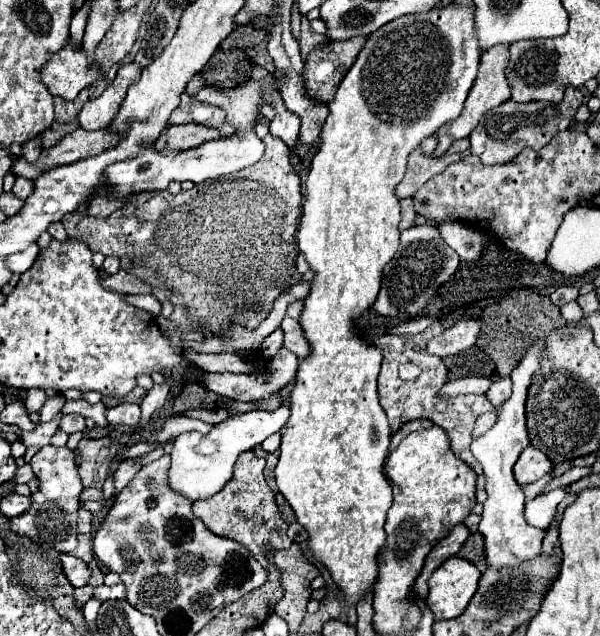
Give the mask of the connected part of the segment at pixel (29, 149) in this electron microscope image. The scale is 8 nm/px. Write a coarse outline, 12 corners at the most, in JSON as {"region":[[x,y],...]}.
{"region":[[36,137],[22,147],[26,161],[38,159],[42,153],[42,137]]}

